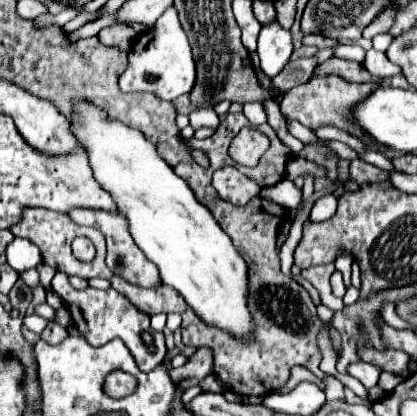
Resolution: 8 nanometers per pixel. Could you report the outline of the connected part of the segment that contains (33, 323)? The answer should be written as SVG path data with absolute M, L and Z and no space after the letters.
M31 315L31 317L25 317L25 327L39 335L47 327L47 321L43 317L39 317L39 315Z

